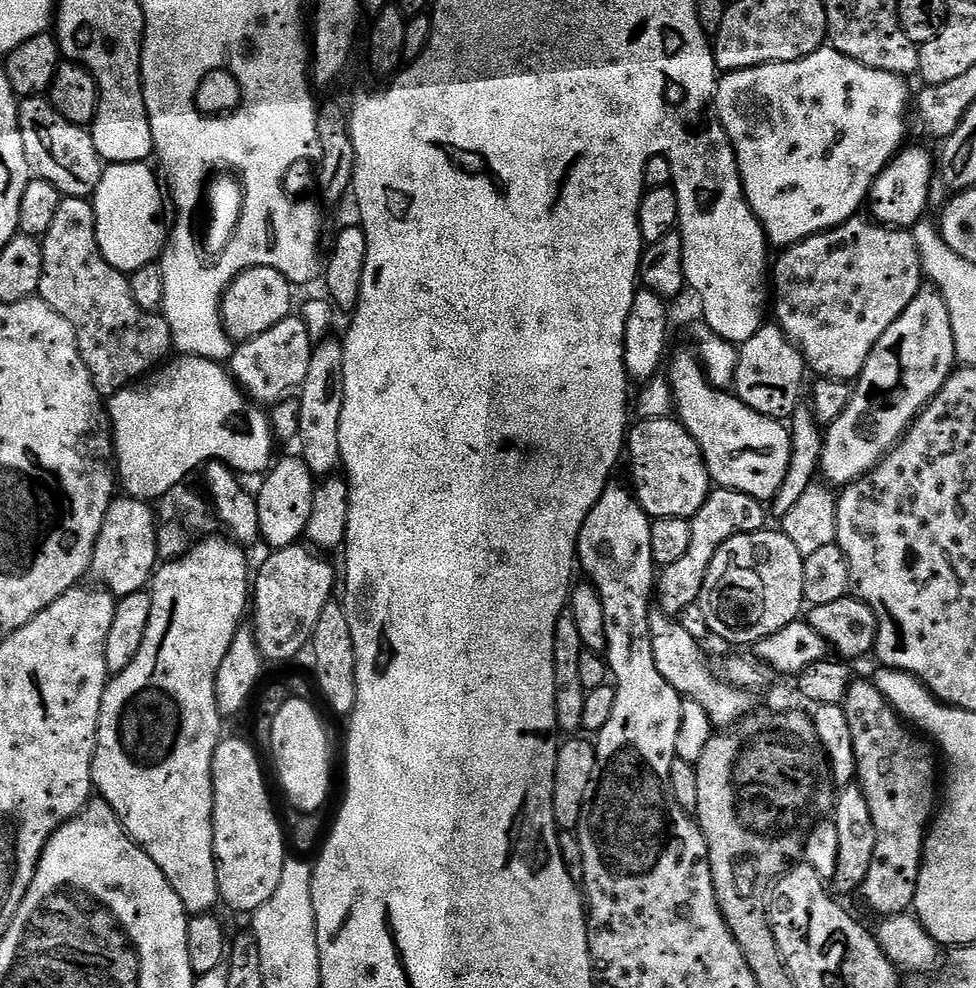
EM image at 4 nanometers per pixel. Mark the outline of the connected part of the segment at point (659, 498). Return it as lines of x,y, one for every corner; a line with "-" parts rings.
657,418
633,423
626,436
626,460
632,463
633,480
630,484
634,489
636,501
640,503
642,510
653,518
688,520
702,506
702,502
706,502
713,487
698,442
694,442
692,435
676,418

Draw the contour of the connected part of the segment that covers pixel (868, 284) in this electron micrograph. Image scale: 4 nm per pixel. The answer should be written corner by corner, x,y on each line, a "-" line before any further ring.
864,214
854,215
844,224
830,229
829,232
819,232
817,236
811,236
792,245
790,248
783,249
779,255
780,257
777,260
775,257
774,267
770,272
770,284
774,289
774,308
776,304
775,323
788,335
789,340
799,348
804,356
805,365
811,371
813,368
817,372
815,375
825,380
847,380
852,382
860,377
862,370
866,366
866,358
870,358
870,350
874,350
878,338
882,338
882,334
886,334
886,330
890,330
890,326
894,326
894,322
898,322
902,310
906,310
906,306
910,306
910,302
914,302
914,298
920,293
921,287
926,280
922,270
922,262
918,258
918,242
914,242
911,231
877,224
875,220

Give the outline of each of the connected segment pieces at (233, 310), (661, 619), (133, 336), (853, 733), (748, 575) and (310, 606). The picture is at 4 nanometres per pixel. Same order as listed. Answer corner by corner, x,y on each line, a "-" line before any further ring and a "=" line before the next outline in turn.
245,268
232,285
224,292
220,302
219,323
229,341
243,342
258,338
258,334
266,334
270,326
278,326
282,318
293,315
292,291
294,285
278,270
273,268
=
659,610
653,611
650,618
650,646
654,646
654,666
658,666
658,674
662,674
662,678
666,678
666,682
670,682
670,686
674,686
683,699
698,702
717,729
730,728
753,711
753,693
734,687
719,675
712,676
708,656
700,649
703,648
701,641
690,638
690,633
682,630
679,619
=
82,196
63,197
58,206
58,214
54,214
50,230
46,230
42,238
42,247
44,257
39,299
45,300
58,314
62,314
62,318
66,318
66,322
70,322
82,362
86,362
101,397
111,398
123,388
135,385
169,359
168,351
171,353
174,348
170,326
163,315
142,310
142,306
134,302
134,294
130,294
128,276
110,266
110,262
106,262
98,246
96,209
91,199
=
853,679
842,707
846,722
850,722
850,738
854,738
856,780
870,806
870,818
874,818
876,831
874,862
870,862
870,874
866,874
862,885
864,900
870,911
877,912
877,917
902,916
916,903
920,859
924,856
924,837
928,835
938,808
938,756
933,745
923,735
913,731
900,713
893,710
890,702
886,702
871,679
=
781,530
738,534
727,540
710,562
700,595
709,633
732,644
755,646
782,626
801,619
806,604
802,590
804,558
=
302,544
275,549
268,555
252,584
250,627
265,661
292,660
303,648
305,651
309,647
323,607
333,599
338,572
325,557

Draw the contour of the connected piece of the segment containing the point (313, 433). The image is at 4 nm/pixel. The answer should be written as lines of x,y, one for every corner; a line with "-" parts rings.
324,338
312,349
310,367
298,389
301,409
298,413
298,455
313,477
327,478
339,473
340,427
344,409
344,345
339,339

